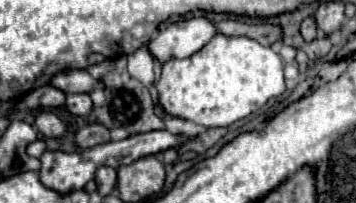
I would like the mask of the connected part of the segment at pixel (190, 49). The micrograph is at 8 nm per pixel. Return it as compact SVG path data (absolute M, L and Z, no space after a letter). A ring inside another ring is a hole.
M184 19L160 31L160 35L148 43L148 51L156 61L166 63L174 57L182 59L194 55L212 39L212 35L216 35L216 27L208 19Z

